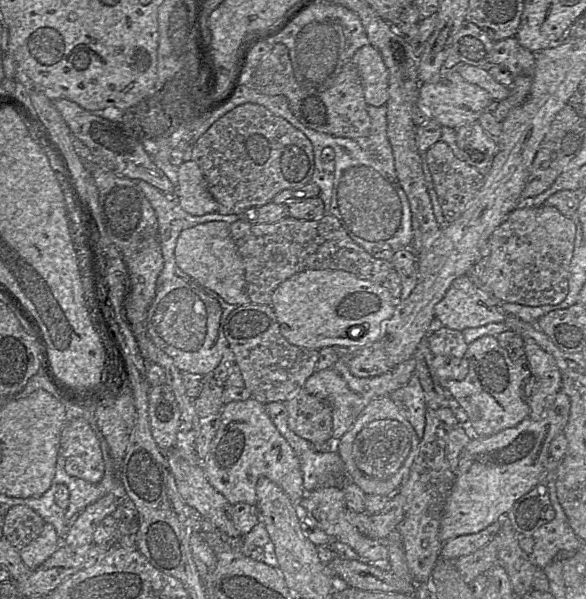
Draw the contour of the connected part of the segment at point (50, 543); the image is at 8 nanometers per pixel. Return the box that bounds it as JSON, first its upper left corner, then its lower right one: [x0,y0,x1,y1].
[20,522,61,571]

